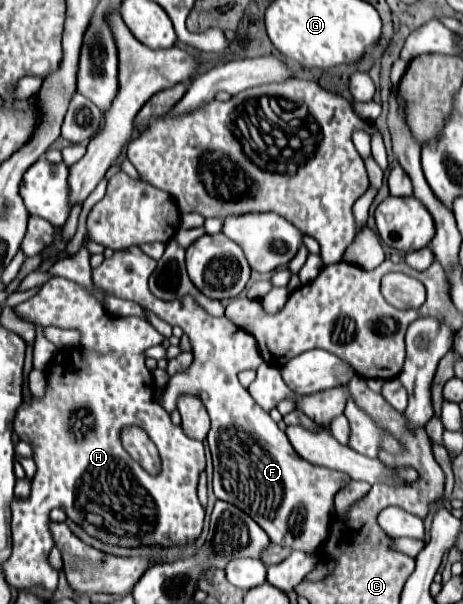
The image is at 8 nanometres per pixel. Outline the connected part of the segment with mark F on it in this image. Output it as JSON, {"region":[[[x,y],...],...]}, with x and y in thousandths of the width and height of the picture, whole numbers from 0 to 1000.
{"region":[[[281,407],[251,414],[242,427],[229,427],[212,444],[203,444],[203,470],[238,490],[285,497],[363,536],[389,540],[410,560],[419,599],[406,613],[367,623],[350,656],[350,675],[371,685],[393,652],[432,656],[458,695],[454,748],[467,825],[527,844],[592,901],[652,911],[661,917],[687,917],[721,858],[721,821],[756,798],[756,788],[648,758],[618,719],[592,695],[583,695],[583,685],[562,679],[536,646],[523,642],[514,616],[566,603],[549,556],[501,536],[488,523],[462,526],[445,520],[415,493],[367,500],[333,493],[320,477],[320,460],[333,444],[337,434],[324,424],[315,424],[298,407]]]}

